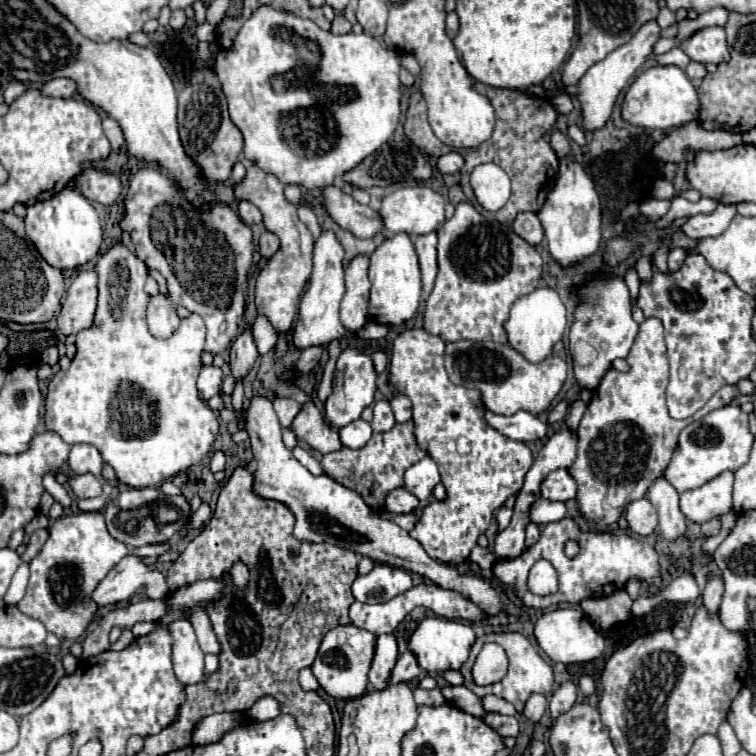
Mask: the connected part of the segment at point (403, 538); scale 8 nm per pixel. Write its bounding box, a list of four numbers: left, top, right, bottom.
[246,396,504,616]

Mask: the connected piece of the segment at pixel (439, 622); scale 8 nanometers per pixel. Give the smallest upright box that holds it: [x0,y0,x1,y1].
[408,618,476,676]

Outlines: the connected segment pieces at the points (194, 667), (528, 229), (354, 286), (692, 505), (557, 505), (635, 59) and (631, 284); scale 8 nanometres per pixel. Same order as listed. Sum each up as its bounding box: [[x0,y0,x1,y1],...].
[[168,620,204,686],[512,214,544,246],[340,254,370,332],[680,472,734,524],[532,498,566,524],[570,20,660,130],[624,268,640,304]]

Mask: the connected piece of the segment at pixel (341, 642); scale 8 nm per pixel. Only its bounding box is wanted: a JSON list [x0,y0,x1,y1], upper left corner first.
[312,624,374,700]

